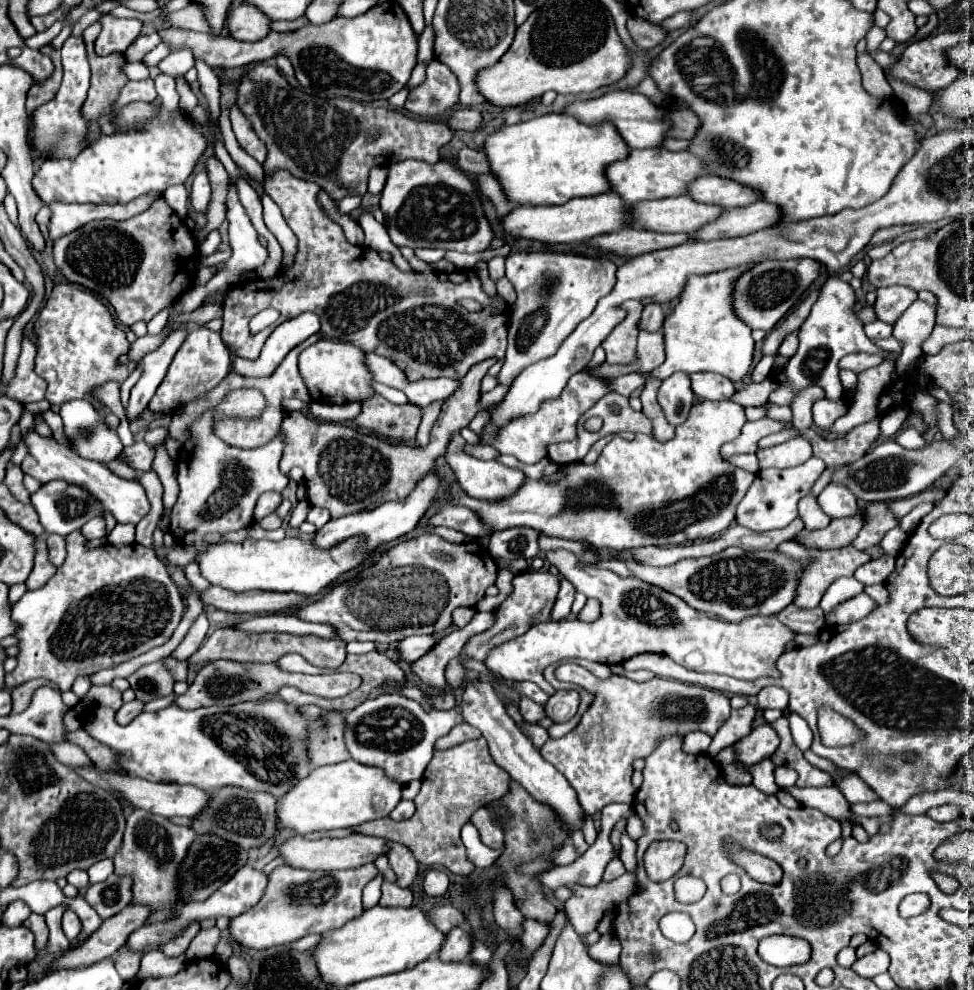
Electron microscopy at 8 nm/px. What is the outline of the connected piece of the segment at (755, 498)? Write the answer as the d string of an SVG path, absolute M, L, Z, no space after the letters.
M811 457L809 461L787 467L787 469L767 469L761 471L755 481L751 483L749 491L737 505L737 523L753 529L753 531L771 531L771 529L781 529L787 527L795 517L797 517L797 503L801 497L809 493L813 483L819 479L819 475L825 471L825 463L817 457Z

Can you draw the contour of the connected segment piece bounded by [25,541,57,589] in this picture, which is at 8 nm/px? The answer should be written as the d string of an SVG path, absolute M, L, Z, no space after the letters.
M39 541L37 543L37 555L35 555L35 565L33 565L33 571L31 575L27 577L27 589L39 589L43 587L53 575L55 575L55 567L47 561L47 545L45 541Z

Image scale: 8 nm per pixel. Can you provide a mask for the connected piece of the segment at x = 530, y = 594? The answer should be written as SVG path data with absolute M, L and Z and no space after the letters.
M525 571L525 573L515 575L513 577L513 591L509 593L509 597L495 611L495 623L487 631L483 631L479 635L473 635L467 641L467 647L463 647L461 655L451 659L451 663L447 663L447 667L445 667L447 687L455 691L457 687L463 685L463 679L465 679L465 673L467 673L467 667L463 663L467 659L485 661L489 651L499 647L499 643L507 643L507 641L523 635L531 625L547 621L549 613L551 613L551 607L553 607L553 599L557 597L557 591L559 591L559 581L549 571Z

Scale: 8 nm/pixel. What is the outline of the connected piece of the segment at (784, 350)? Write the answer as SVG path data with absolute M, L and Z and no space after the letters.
M793 331L791 335L787 335L785 341L779 347L779 353L785 355L785 357L793 357L795 351L797 351L797 331Z

